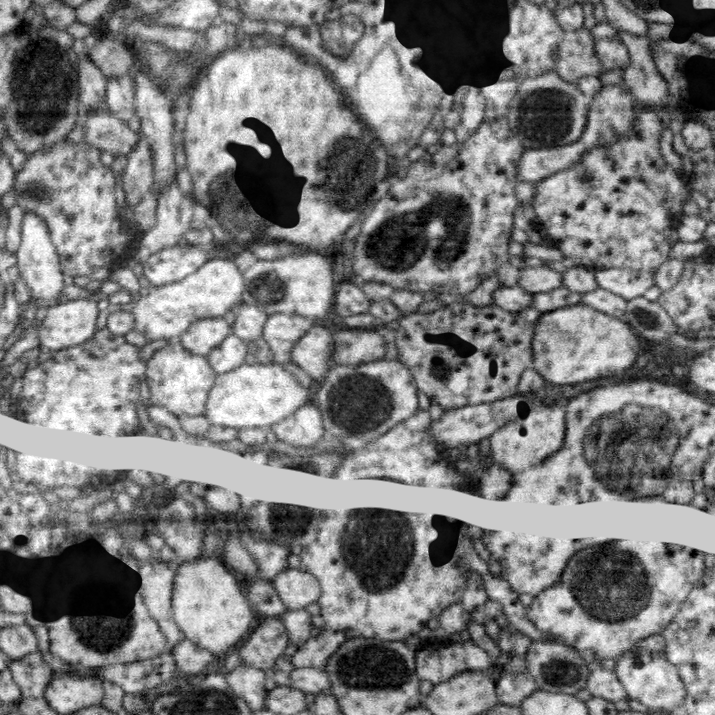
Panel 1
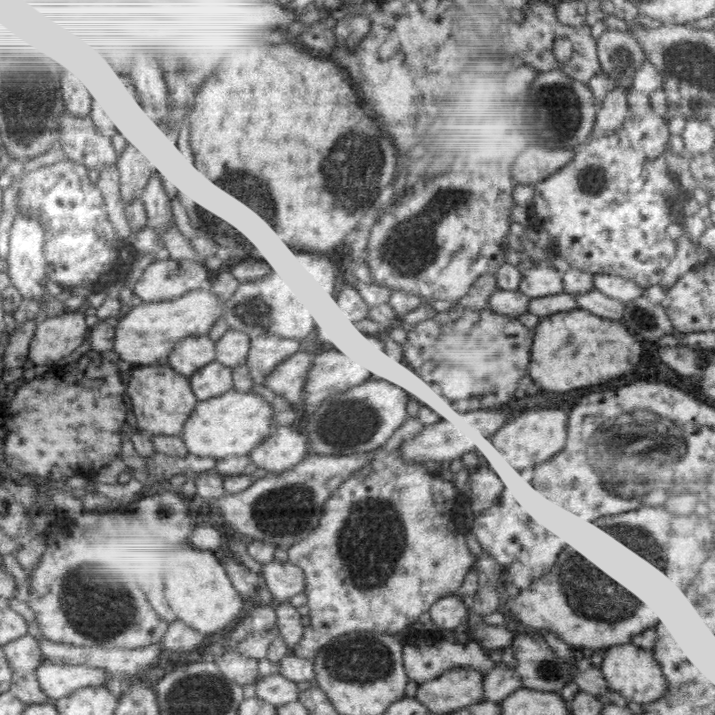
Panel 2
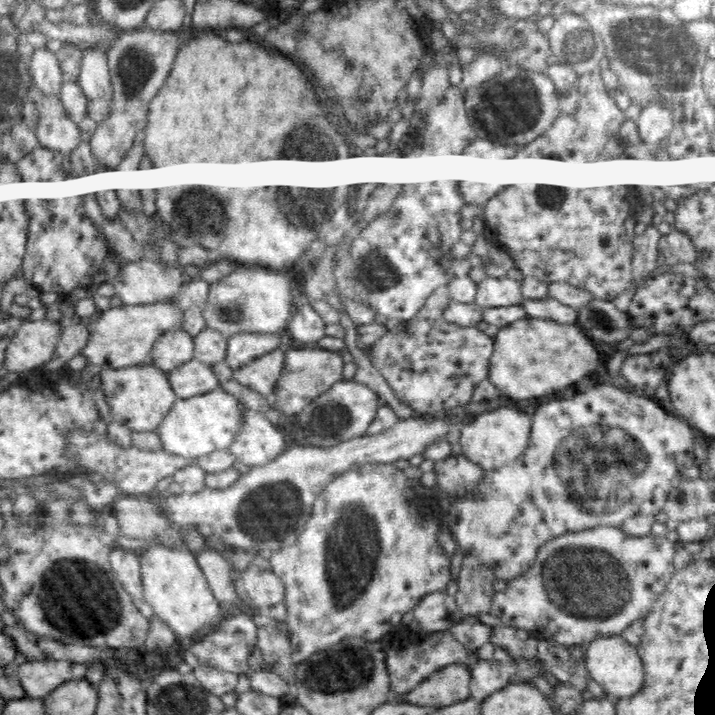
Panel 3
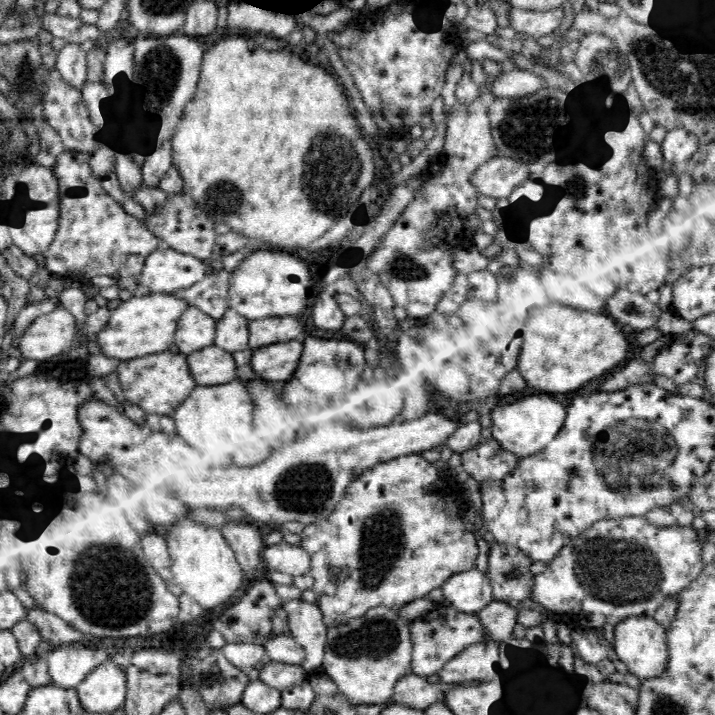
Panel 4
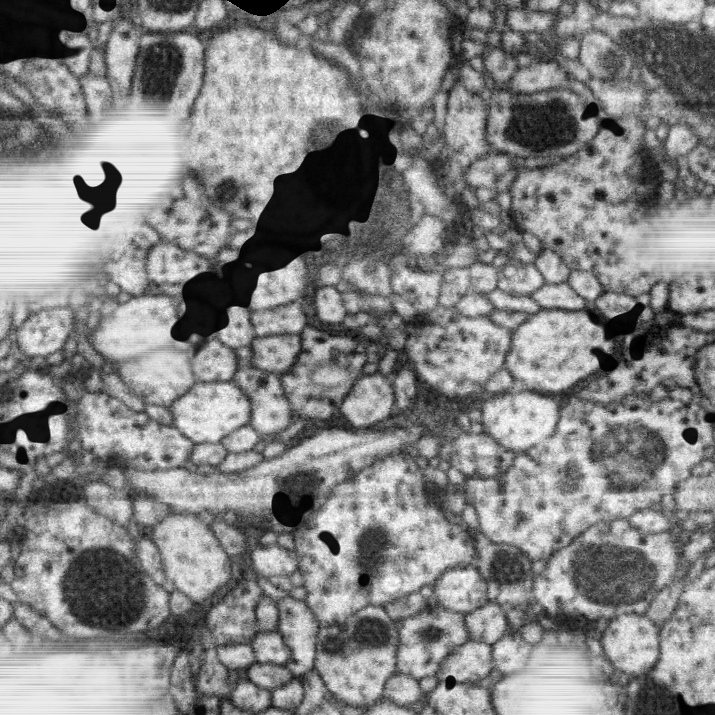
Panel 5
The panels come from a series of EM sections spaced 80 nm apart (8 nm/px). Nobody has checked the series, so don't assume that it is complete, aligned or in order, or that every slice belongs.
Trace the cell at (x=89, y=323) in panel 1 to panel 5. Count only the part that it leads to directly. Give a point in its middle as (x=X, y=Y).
(x=48, y=331)

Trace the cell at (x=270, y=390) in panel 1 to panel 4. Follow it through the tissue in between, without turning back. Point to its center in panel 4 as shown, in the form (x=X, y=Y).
(x=213, y=416)

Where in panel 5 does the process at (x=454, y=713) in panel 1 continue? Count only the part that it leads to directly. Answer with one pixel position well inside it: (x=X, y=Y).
(x=473, y=661)

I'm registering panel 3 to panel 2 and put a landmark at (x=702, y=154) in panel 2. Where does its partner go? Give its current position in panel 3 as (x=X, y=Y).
(x=662, y=141)

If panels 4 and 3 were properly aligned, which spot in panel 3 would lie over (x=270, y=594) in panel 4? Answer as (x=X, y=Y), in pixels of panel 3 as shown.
(x=239, y=619)

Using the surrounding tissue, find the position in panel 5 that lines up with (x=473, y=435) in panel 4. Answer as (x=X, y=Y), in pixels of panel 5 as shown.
(x=467, y=438)

